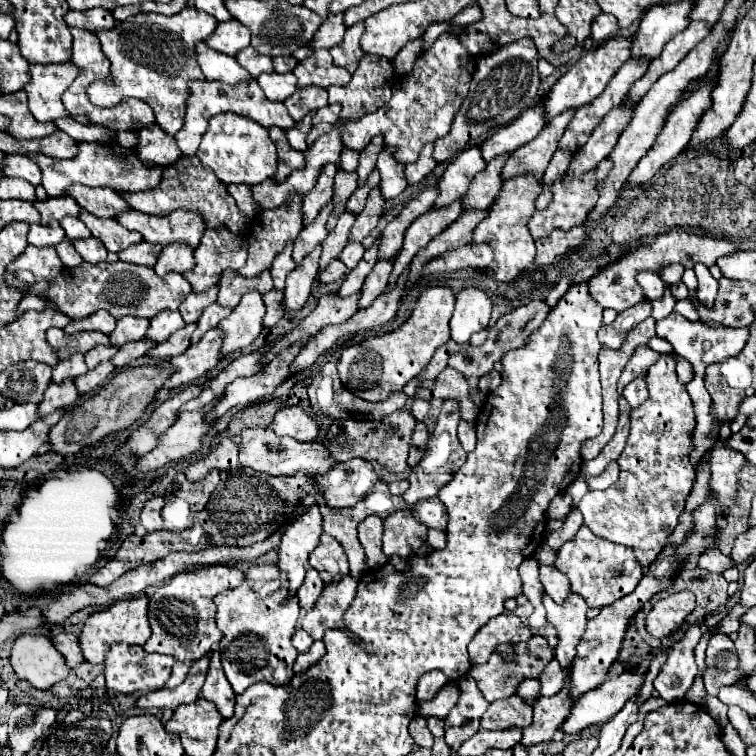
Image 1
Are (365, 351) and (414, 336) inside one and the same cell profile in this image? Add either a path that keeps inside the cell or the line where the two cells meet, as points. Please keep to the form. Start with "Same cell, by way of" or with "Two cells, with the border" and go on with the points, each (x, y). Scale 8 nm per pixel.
Same cell, by way of (389, 339)

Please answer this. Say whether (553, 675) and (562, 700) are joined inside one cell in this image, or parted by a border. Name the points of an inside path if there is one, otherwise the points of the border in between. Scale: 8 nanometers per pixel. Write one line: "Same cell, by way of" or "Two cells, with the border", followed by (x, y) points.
Two cells, with the border (541, 697), (555, 696), (562, 689), (564, 678), (570, 673)

